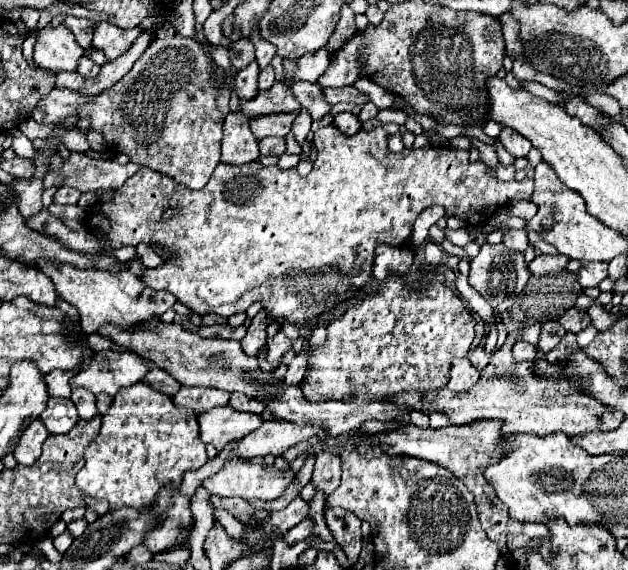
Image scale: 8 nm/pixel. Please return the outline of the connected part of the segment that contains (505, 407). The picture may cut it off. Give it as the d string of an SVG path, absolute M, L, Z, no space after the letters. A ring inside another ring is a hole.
M498 350L490 364L480 372L480 380L466 394L454 394L452 390L440 388L430 392L402 392L388 400L398 404L410 404L426 414L438 410L450 416L452 424L466 424L482 418L498 418L504 422L502 432L506 434L538 434L548 436L554 432L564 432L568 436L584 436L588 432L598 432L602 426L602 414L610 406L598 402L596 398L572 388L570 384L548 384L534 378L530 362L516 362L510 350Z

